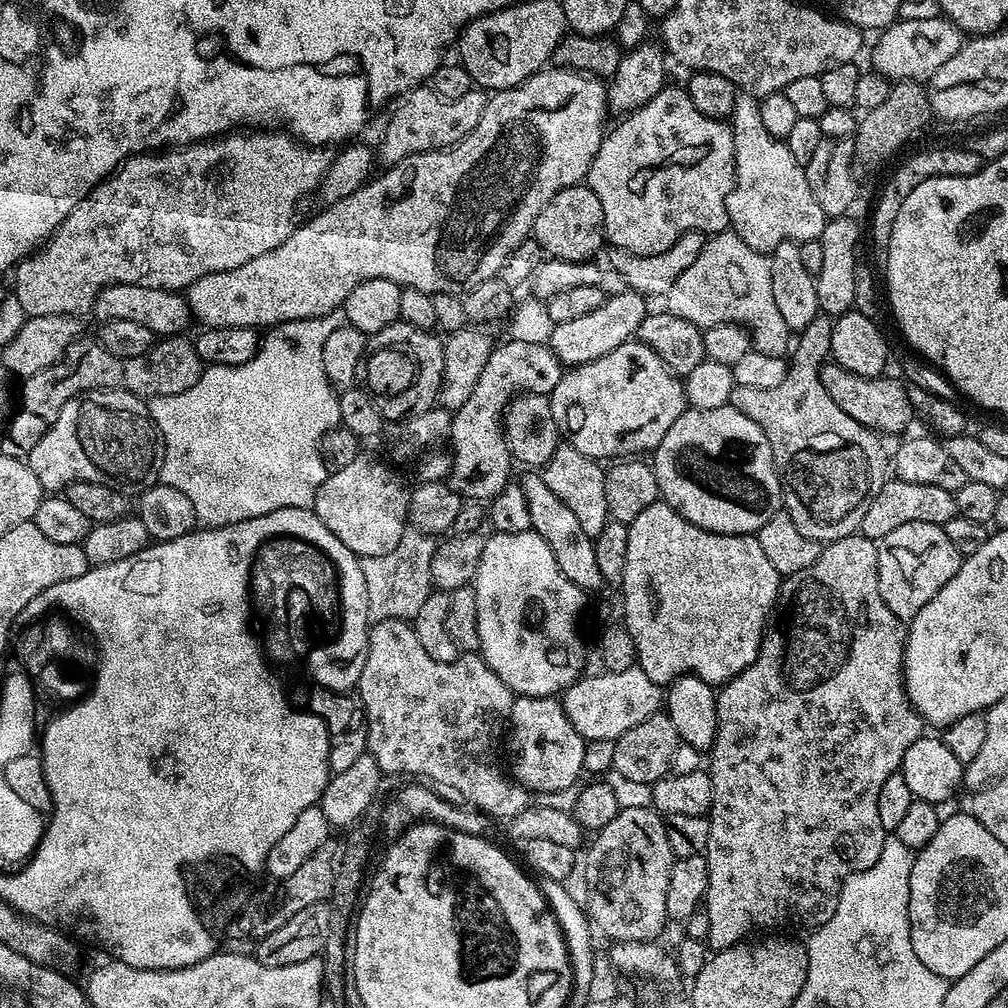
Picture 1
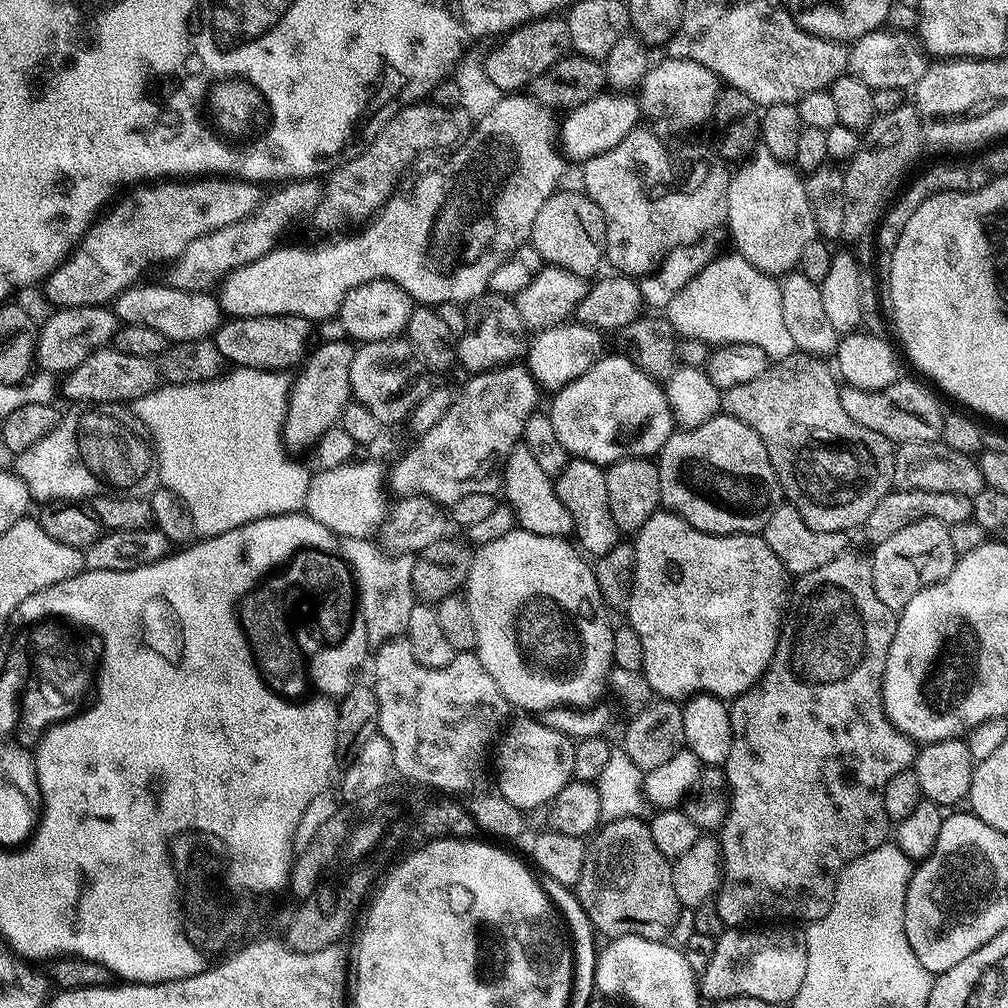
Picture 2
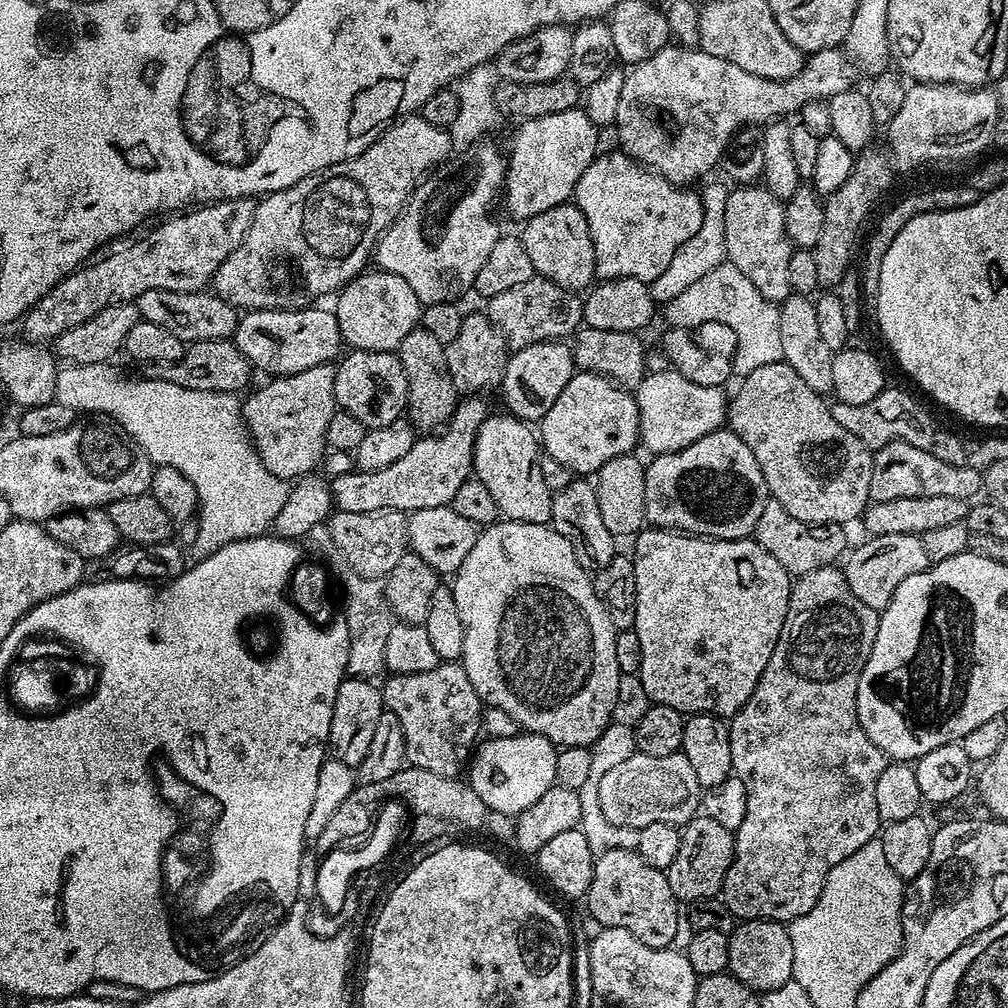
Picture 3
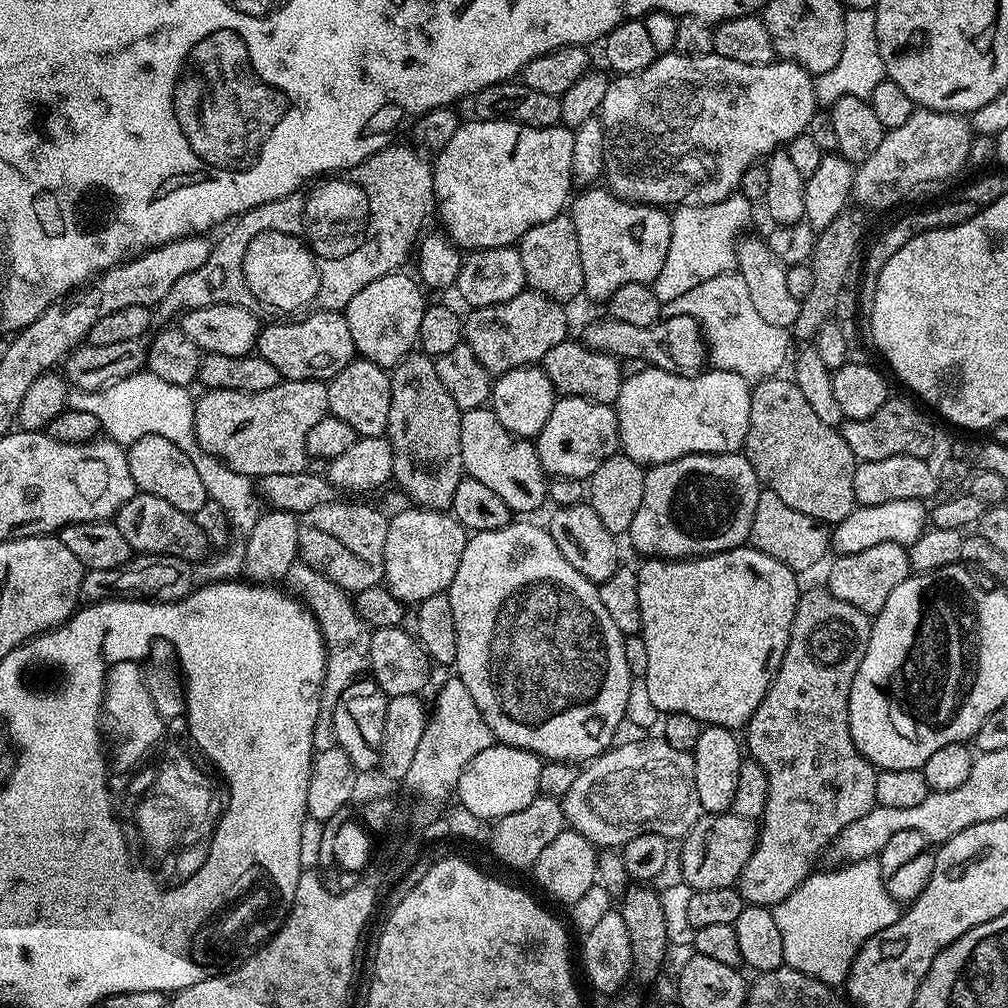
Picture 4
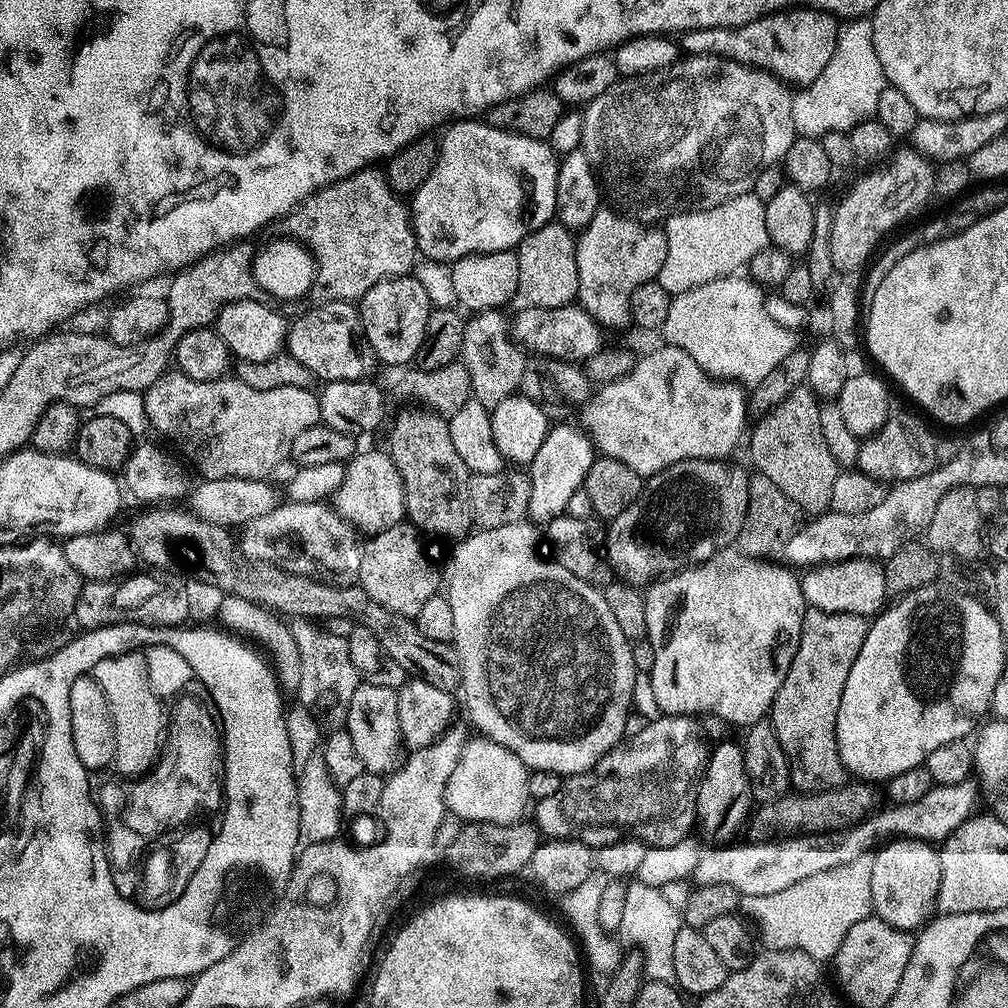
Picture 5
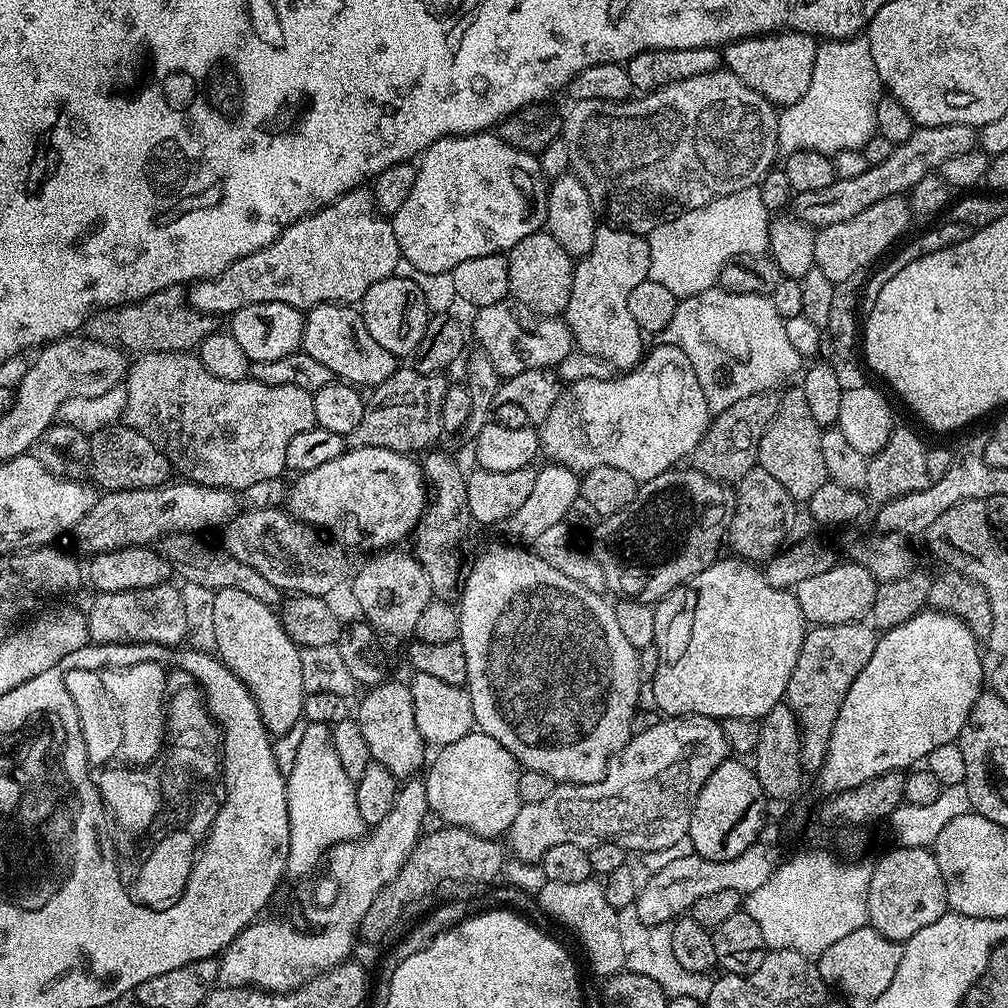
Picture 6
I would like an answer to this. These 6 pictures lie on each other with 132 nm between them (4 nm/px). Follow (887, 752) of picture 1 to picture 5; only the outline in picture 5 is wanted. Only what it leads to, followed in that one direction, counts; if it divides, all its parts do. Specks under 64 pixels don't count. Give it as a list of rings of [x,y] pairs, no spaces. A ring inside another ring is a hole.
[[[808,608],[804,613],[794,662],[790,662],[790,670],[774,698],[770,713],[772,729],[788,759],[788,779],[797,793],[832,792],[845,787],[849,779],[850,773],[840,757],[836,737],[838,706],[842,702],[846,678],[850,678],[850,666],[854,666],[854,658],[858,658],[858,650],[862,650],[862,642],[866,642],[868,625],[869,621],[858,614],[834,614],[817,608]]]

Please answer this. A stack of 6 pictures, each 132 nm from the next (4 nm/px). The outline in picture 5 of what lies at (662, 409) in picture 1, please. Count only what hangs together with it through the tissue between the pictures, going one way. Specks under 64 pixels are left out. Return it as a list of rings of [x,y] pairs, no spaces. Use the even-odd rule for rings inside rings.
[[[553,423],[546,434],[546,442],[534,454],[526,475],[530,482],[530,506],[528,516],[537,525],[547,526],[551,520],[565,515],[566,502],[574,494],[574,490],[584,487],[584,479],[595,462],[598,449],[591,435],[583,427],[575,428],[572,424]]]

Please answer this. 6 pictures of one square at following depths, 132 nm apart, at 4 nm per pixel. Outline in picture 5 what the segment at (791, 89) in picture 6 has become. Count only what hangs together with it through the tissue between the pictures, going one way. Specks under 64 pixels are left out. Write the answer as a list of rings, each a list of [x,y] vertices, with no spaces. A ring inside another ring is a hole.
[[[793,6],[737,28],[695,28],[681,32],[678,48],[689,56],[721,56],[739,64],[749,64],[751,68],[763,68],[789,85],[803,86],[814,82],[814,78],[822,74],[826,62],[834,58],[839,29],[837,17],[832,13],[820,8]]]

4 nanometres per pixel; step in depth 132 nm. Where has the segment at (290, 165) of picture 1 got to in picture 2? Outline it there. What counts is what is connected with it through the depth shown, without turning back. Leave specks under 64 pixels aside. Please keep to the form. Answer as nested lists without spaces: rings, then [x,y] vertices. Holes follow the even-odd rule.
[[[192,178],[187,182],[156,182],[151,186],[137,187],[128,194],[133,196],[126,197],[121,204],[113,203],[80,237],[79,244],[72,249],[68,259],[48,277],[43,285],[44,292],[60,308],[107,305],[115,301],[117,294],[137,283],[151,264],[175,259],[194,238],[238,222],[256,211],[262,200],[262,192],[256,188],[259,187],[255,183],[235,178]]]

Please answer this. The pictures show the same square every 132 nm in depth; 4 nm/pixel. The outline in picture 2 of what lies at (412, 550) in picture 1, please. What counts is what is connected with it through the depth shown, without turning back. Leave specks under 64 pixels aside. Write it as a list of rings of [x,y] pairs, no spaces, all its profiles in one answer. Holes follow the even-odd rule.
[[[341,536],[338,540],[338,551],[352,565],[358,619],[366,626],[368,643],[379,646],[407,633],[410,610],[418,603],[418,599],[412,589],[411,571],[415,564],[413,557],[408,554],[389,554],[383,547],[375,548],[371,542],[368,538]]]

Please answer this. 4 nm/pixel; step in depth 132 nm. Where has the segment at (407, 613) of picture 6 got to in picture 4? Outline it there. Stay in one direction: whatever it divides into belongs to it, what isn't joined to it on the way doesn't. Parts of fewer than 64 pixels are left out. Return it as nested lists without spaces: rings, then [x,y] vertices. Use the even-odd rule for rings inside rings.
[[[408,506],[405,512],[388,521],[383,568],[386,592],[405,606],[421,604],[439,592],[447,592],[458,574],[462,550],[469,533],[448,512],[431,512],[428,508]]]

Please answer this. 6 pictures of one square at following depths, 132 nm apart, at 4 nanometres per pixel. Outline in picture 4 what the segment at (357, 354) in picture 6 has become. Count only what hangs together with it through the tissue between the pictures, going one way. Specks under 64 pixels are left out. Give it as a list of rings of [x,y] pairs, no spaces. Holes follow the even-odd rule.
[[[316,310],[305,320],[293,324],[267,324],[260,329],[256,348],[274,370],[278,370],[286,380],[332,380],[342,370],[346,370],[357,355],[356,343],[350,334],[350,326],[340,312]]]

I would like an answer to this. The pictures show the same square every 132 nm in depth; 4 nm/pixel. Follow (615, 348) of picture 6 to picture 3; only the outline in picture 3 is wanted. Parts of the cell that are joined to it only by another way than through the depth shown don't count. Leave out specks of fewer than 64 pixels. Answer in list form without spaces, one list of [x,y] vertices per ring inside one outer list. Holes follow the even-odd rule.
[[[615,150],[597,155],[596,159],[586,166],[582,178],[578,178],[578,186],[574,193],[574,202],[586,214],[586,222],[590,226],[590,234],[596,251],[596,275],[601,281],[618,278],[638,278],[651,282],[658,274],[666,271],[666,266],[678,254],[678,246],[682,246],[698,230],[704,221],[704,201],[699,191],[677,186],[664,176],[650,168],[645,168],[637,160],[631,160],[623,150]]]

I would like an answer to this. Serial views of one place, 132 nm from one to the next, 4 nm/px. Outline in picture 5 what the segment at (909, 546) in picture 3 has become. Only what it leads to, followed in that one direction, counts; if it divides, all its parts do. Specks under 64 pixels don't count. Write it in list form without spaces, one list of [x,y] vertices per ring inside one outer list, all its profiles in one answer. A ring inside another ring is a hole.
[[[843,560],[833,564],[817,564],[800,576],[800,585],[808,608],[834,614],[858,614],[865,618],[875,617],[885,607],[890,596],[883,563],[874,560]]]

